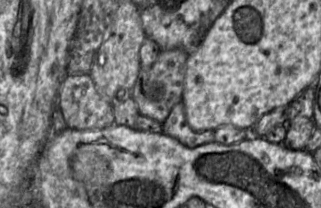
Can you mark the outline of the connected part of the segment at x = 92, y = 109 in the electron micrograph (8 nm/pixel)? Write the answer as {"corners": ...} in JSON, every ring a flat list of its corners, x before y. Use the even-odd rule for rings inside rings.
{"corners":[[68,74,60,87,57,107,70,129,103,129,115,123,111,103,99,93,89,74]]}

